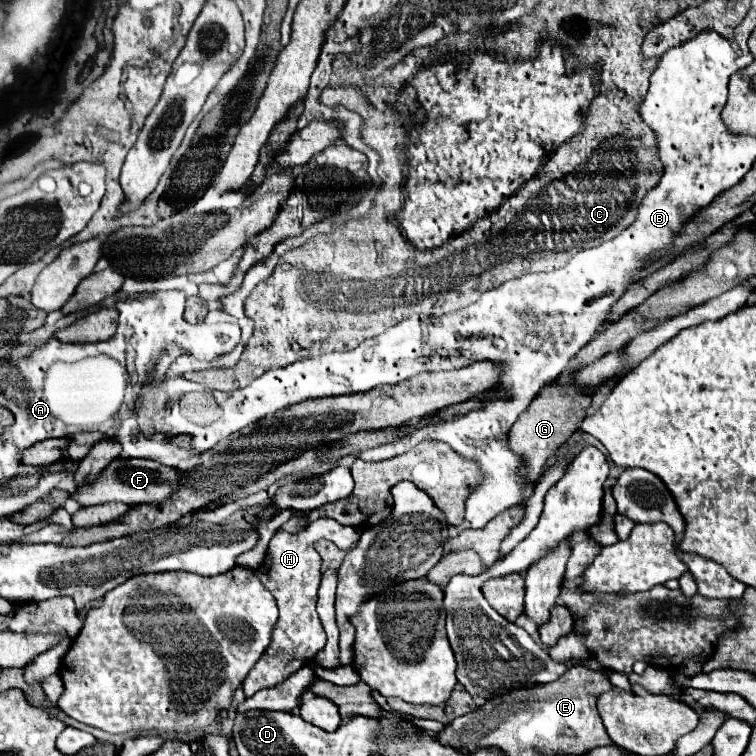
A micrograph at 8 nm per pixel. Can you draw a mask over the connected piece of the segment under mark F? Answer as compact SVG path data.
M116 458L98 478L98 482L90 486L82 486L80 492L74 492L72 498L80 506L96 506L96 504L108 504L108 502L124 502L128 506L132 504L160 504L160 500L168 500L176 488L180 488L180 470L168 468L164 464L156 464L154 460L144 458Z

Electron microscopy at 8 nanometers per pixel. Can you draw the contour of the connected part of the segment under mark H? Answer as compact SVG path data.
M320 518L320 520L314 520L306 530L298 534L276 532L268 544L264 564L256 570L256 578L262 580L262 584L276 598L278 608L280 608L280 618L274 626L272 642L268 650L262 654L262 658L250 670L248 678L242 684L246 698L254 696L256 692L264 688L274 688L276 684L282 684L292 672L312 662L314 656L326 644L326 634L316 614L316 596L318 596L318 586L322 580L322 570L320 570L322 558L314 550L314 542L321 538L330 540L341 550L349 550L360 539L360 528L344 526L332 518Z

